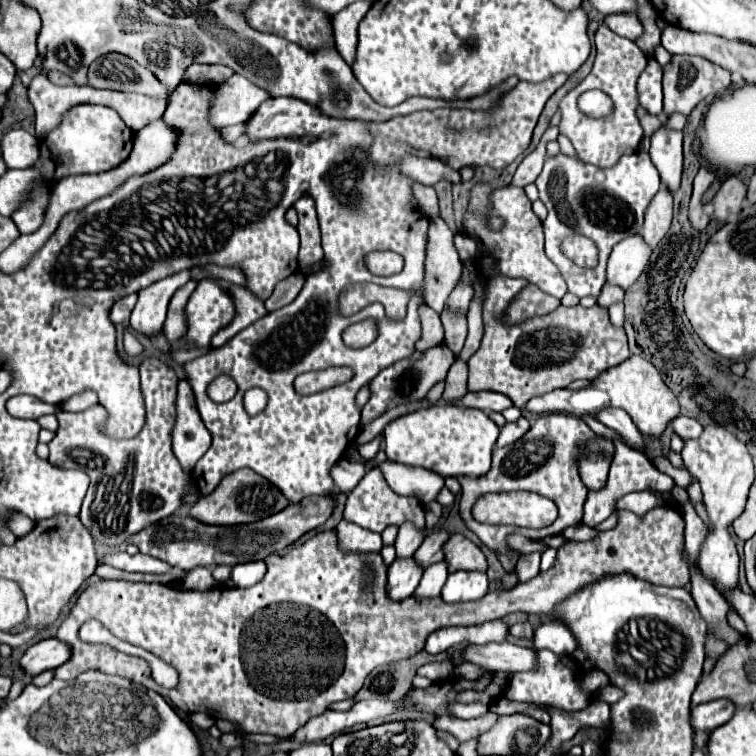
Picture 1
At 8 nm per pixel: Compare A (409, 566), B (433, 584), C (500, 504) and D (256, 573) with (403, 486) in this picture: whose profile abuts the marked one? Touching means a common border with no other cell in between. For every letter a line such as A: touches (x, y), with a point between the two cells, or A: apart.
A: apart
B: apart
C: apart
D: apart

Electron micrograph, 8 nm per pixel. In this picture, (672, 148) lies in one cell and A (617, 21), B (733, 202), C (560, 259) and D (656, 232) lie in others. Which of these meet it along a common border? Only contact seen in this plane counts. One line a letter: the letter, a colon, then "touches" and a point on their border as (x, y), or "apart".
A: apart
B: apart
C: touches (655, 167)
D: touches (667, 188)

